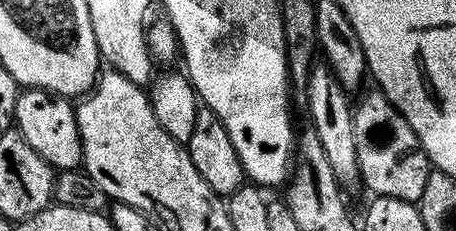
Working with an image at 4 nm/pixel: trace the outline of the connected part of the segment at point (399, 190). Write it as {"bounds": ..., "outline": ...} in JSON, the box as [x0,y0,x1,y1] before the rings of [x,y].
{"bounds":[352,89,430,204],"outline":[[[372,89],[369,95],[361,97],[360,104],[355,104],[352,128],[354,149],[358,149],[359,182],[365,183],[373,196],[398,197],[398,201],[419,204],[430,164],[404,114],[379,89]]]}

